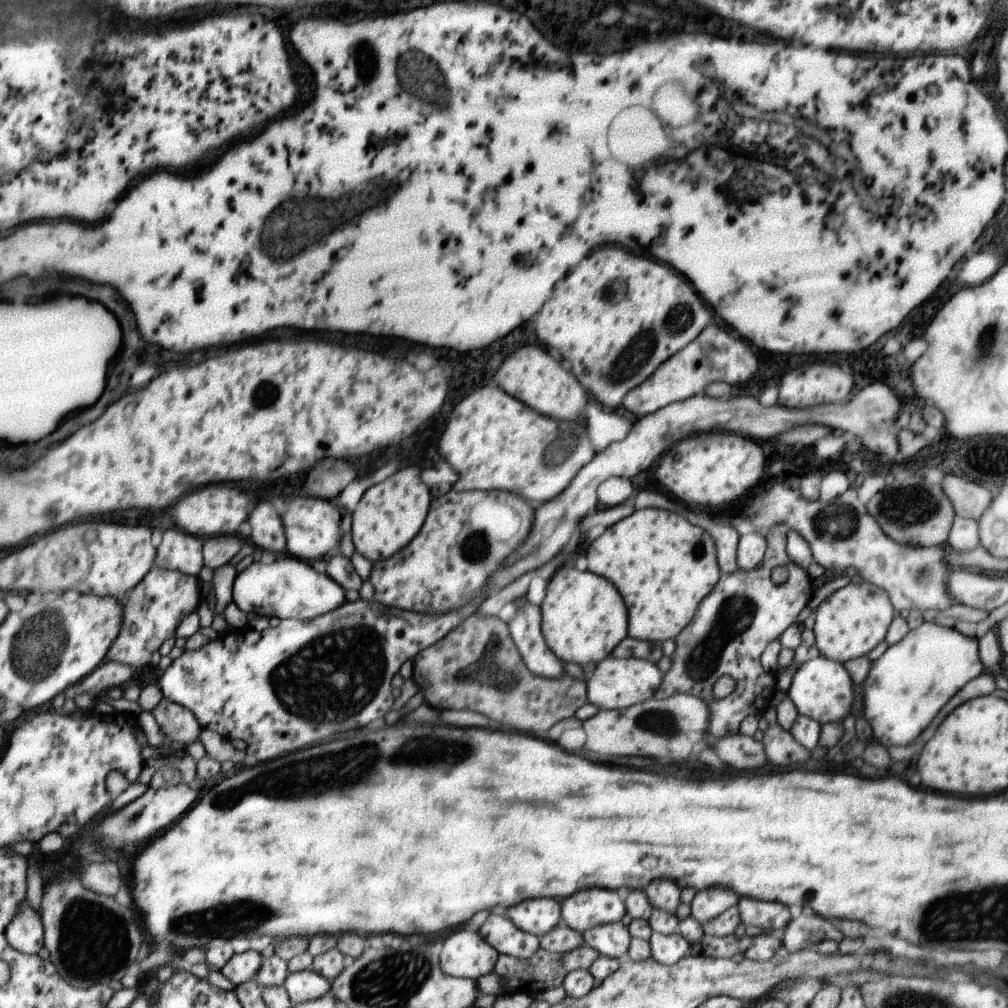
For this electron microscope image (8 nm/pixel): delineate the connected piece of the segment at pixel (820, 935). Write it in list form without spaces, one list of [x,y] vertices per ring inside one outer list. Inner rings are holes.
[[[807,914],[791,920],[783,932],[777,932],[777,937],[789,953],[815,948],[826,939],[835,940],[837,944],[843,939],[839,924],[835,924],[835,920],[823,920]]]

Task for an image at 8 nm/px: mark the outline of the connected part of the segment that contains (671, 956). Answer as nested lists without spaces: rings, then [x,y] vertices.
[[[652,932],[647,940],[653,961],[661,965],[673,965],[687,956],[690,945],[678,934],[668,936]]]

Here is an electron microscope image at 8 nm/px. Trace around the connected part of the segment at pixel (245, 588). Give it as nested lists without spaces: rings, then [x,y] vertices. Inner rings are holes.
[[[281,558],[277,562],[257,562],[243,574],[236,576],[233,601],[248,616],[262,615],[283,619],[309,621],[337,611],[347,603],[346,590],[330,575],[321,574],[309,562],[301,559]]]

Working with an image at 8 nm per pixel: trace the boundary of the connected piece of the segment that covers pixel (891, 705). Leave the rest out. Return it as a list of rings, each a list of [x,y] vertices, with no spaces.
[[[923,622],[915,629],[910,629],[902,640],[889,645],[887,650],[870,662],[869,671],[862,681],[862,721],[869,724],[871,733],[868,734],[881,746],[907,746],[919,736],[919,733],[929,725],[943,708],[943,704],[971,679],[983,672],[981,662],[977,658],[977,642],[967,636],[959,636],[957,630],[943,628],[929,622]]]

